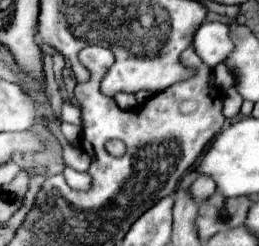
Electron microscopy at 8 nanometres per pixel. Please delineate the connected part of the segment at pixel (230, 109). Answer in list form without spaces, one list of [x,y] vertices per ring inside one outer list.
[[[230,88],[230,90],[224,94],[224,116],[226,116],[226,118],[236,116],[236,114],[240,112],[240,106],[242,106],[240,94],[238,94],[234,88]]]

